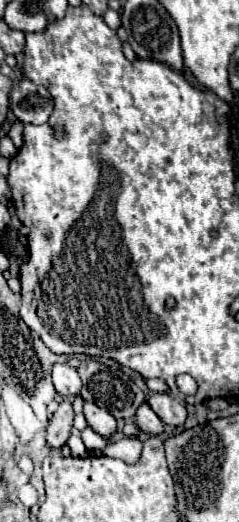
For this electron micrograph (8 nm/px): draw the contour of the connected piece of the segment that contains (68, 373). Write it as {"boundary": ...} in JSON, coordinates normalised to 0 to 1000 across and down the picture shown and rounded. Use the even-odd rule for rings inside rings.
{"boundary":[[[226,697],[218,728],[226,728],[234,751],[268,762],[310,762],[343,747],[343,728],[293,697]]]}

